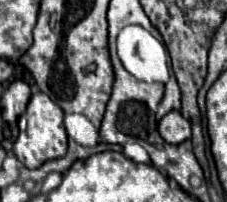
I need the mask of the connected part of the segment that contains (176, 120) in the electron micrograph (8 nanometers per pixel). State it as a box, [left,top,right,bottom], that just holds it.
[158,110,190,144]

